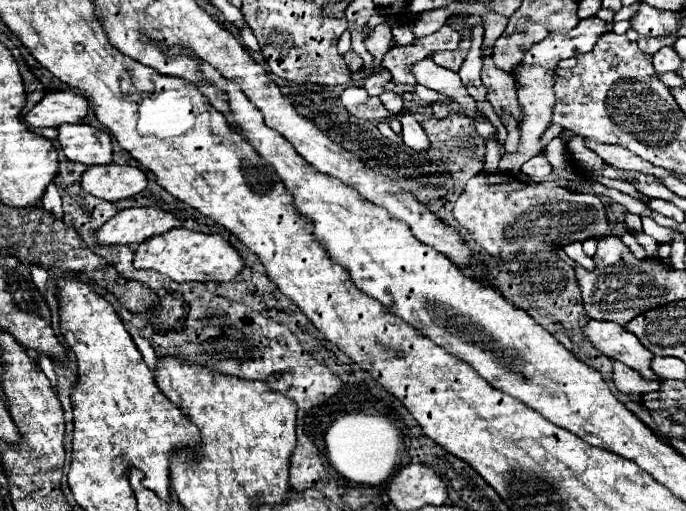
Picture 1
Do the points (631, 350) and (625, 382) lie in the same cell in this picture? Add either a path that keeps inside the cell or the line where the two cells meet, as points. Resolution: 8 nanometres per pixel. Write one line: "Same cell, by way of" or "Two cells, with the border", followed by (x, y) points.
Two cells, with the border (613, 361), (624, 363), (624, 365), (640, 372), (642, 377), (649, 380), (659, 380)

